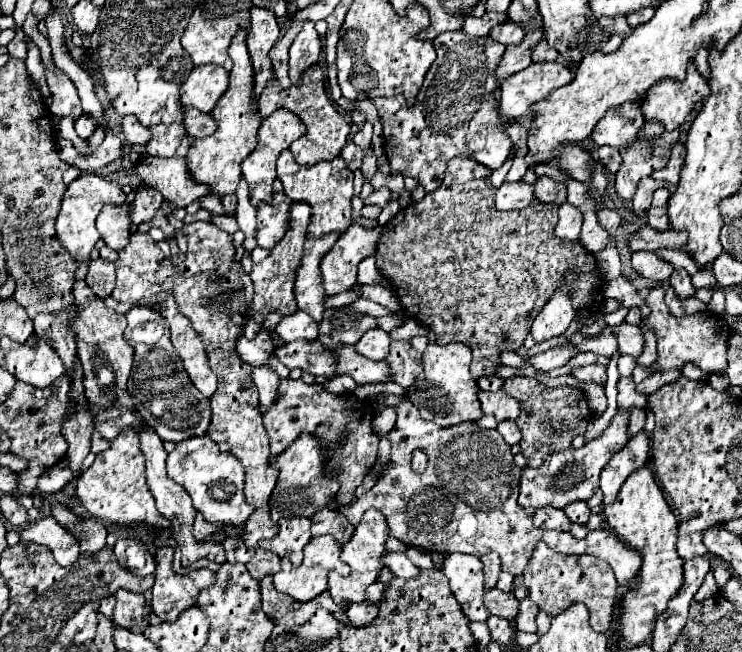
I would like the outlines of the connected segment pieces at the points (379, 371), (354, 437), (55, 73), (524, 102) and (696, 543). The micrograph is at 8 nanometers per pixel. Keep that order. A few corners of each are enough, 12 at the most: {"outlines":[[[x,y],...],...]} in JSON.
{"outlines":[[[341,346],[337,374],[357,384],[393,382],[387,362],[367,360]],[[288,377],[263,414],[273,454],[303,430],[349,504],[377,458],[373,408]],[[45,66],[51,114],[83,114],[75,84],[59,68]],[[559,62],[531,64],[501,84],[501,116],[529,116],[573,80]],[[701,534],[679,538],[677,552],[683,560],[705,556]]]}

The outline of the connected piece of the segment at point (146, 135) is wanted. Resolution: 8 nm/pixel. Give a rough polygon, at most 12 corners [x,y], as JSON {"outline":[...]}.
{"outline":[[123,116],[131,144],[147,144],[151,130],[137,116]]}

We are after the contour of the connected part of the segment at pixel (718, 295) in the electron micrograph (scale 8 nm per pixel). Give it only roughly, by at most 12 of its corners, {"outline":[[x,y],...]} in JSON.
{"outline":[[723,288],[713,290],[707,310],[721,314],[725,310]]}

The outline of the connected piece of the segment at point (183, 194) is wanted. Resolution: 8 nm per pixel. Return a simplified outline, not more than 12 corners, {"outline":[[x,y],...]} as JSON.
{"outline":[[189,140],[171,158],[145,156],[135,172],[163,198],[185,208],[207,196],[187,172]]}

